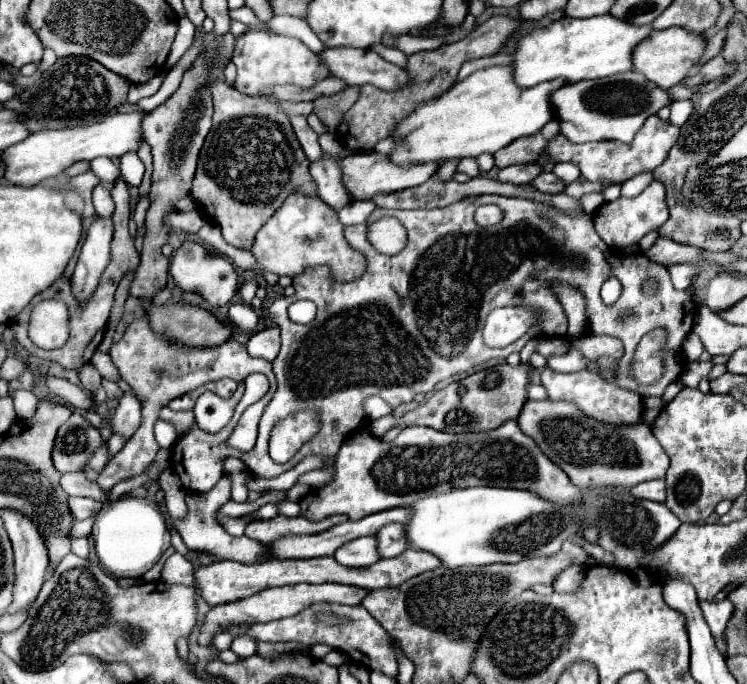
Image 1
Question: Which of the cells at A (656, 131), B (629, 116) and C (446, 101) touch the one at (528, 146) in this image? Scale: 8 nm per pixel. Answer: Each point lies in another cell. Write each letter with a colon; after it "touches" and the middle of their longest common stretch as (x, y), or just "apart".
A: touches (550, 142)
B: touches (559, 125)
C: touches (524, 136)

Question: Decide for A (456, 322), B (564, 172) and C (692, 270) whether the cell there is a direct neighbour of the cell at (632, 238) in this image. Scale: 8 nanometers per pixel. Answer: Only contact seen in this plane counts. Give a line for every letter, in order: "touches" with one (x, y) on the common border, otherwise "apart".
A: touches (600, 236)
B: apart
C: apart

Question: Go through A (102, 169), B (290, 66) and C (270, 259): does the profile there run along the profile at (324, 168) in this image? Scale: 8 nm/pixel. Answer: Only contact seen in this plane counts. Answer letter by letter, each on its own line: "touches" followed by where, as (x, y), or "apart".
A: apart
B: apart
C: touches (326, 203)

